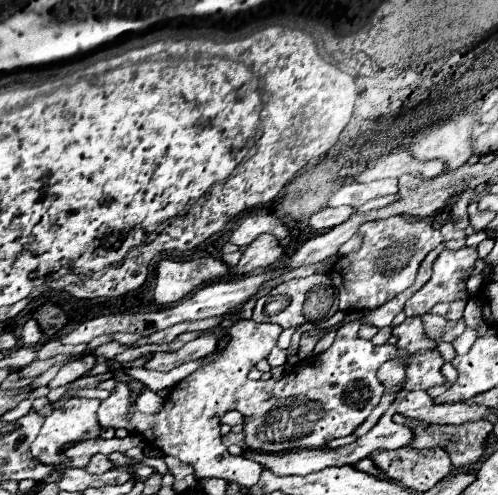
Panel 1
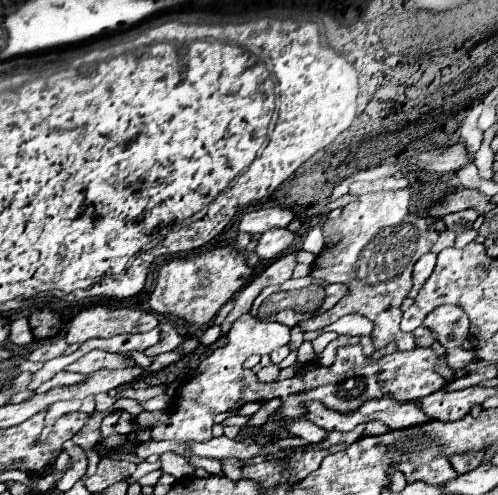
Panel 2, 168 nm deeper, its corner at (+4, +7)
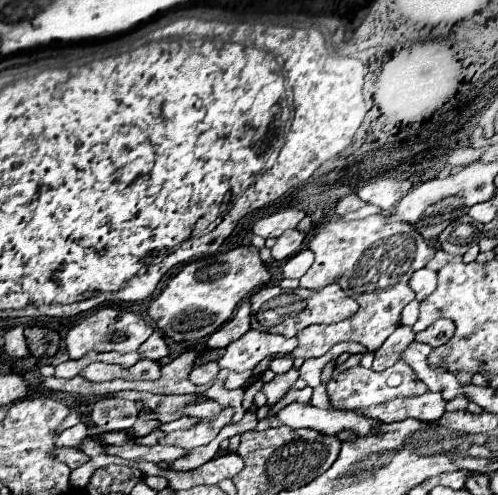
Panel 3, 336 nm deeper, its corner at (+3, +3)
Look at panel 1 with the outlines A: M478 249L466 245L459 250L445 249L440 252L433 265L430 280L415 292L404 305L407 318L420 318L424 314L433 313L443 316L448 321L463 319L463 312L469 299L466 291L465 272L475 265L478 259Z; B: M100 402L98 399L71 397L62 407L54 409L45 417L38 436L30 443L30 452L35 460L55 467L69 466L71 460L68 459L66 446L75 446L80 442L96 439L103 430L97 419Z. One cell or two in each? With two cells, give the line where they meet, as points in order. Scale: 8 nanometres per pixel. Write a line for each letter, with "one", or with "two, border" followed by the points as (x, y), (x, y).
A: two, border (466, 299), (459, 298), (450, 301), (439, 301), (431, 309), (431, 312)
B: one

